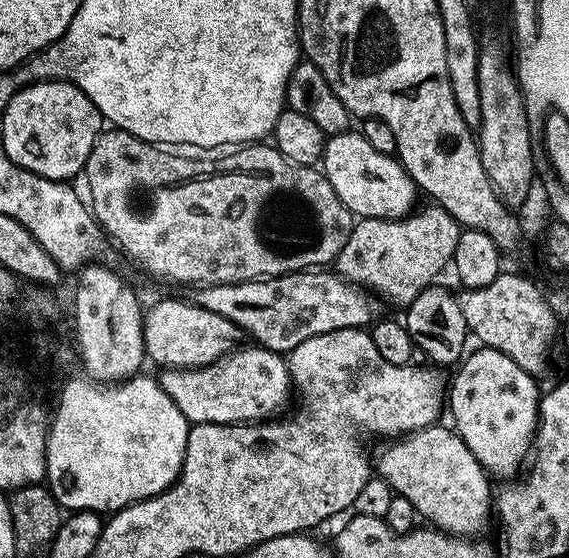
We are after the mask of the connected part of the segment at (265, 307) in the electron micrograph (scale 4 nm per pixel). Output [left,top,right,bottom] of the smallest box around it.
[194,271,382,355]

